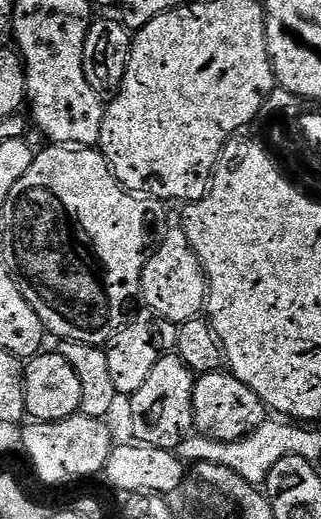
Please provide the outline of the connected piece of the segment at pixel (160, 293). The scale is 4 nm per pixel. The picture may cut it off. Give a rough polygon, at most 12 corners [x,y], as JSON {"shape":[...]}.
{"shape":[[165,230],[141,300],[177,327],[205,310],[206,272],[188,235]]}

